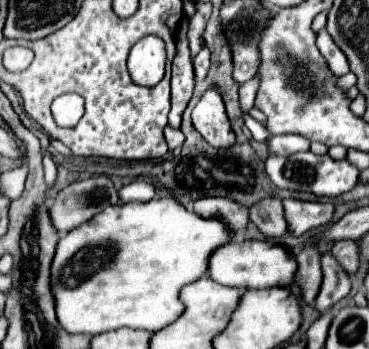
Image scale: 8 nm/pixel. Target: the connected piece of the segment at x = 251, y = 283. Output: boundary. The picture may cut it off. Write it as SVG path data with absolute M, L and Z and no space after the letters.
M230 241L224 247L212 251L208 259L208 277L220 285L242 287L242 289L266 289L266 287L286 287L294 283L296 261L286 247L280 247L272 241L248 241L242 243Z

